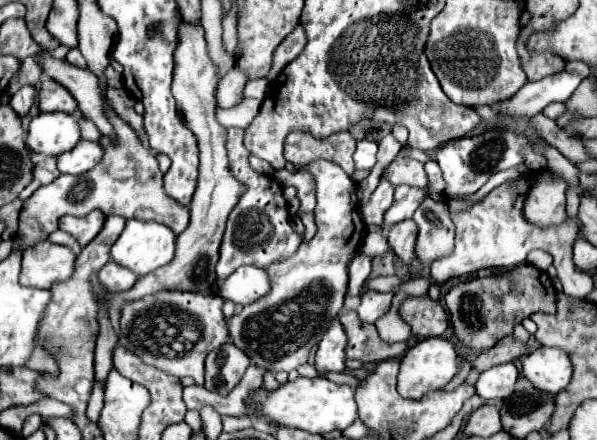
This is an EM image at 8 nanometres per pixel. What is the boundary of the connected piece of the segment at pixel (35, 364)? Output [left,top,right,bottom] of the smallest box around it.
[27,345,59,375]

